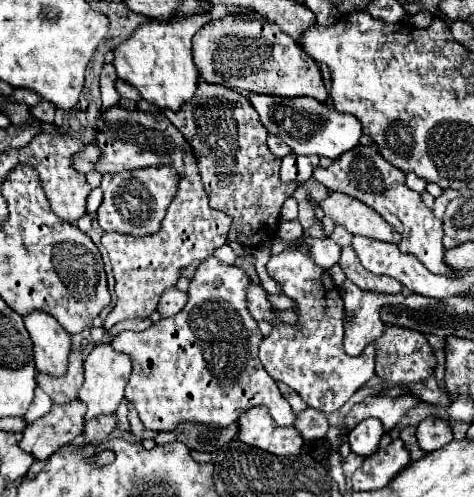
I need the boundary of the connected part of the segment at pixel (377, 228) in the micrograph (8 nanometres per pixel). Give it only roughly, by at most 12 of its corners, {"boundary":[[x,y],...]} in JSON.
{"boundary":[[330,192],[320,202],[334,224],[354,236],[390,244],[398,232],[352,196]]}

